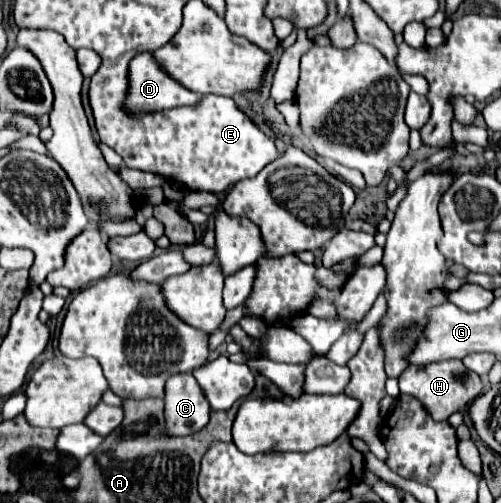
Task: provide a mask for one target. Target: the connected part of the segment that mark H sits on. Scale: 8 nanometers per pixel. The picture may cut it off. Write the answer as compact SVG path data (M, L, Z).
M445 360L445 362L435 362L427 368L425 366L405 368L403 374L399 376L399 388L401 394L417 398L433 420L447 420L453 412L465 408L469 402L473 402L475 396L483 392L483 382L475 372L467 370L461 360Z

